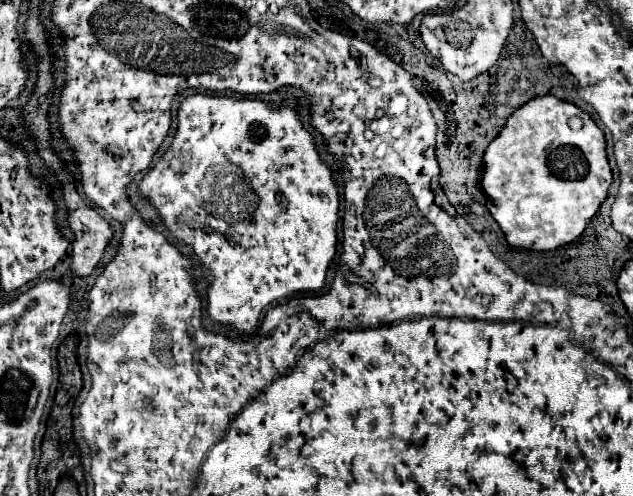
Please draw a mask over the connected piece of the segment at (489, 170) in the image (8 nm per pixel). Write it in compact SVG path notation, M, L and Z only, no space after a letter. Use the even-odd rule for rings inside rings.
M542 95L526 101L516 109L500 133L490 141L482 155L482 175L480 187L486 195L486 207L494 221L506 235L506 241L512 247L530 249L530 251L552 251L560 245L574 241L584 229L588 219L592 219L602 201L608 195L612 183L612 171L606 159L606 139L604 131L592 121L592 117L576 107L574 103L562 101L554 95ZM578 115L584 121L580 131L572 131L566 121Z

